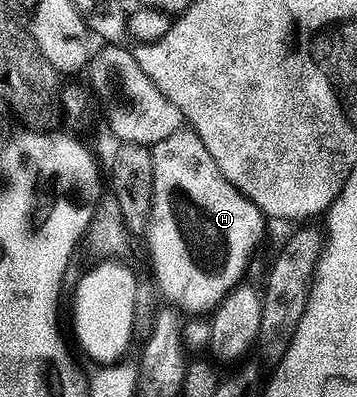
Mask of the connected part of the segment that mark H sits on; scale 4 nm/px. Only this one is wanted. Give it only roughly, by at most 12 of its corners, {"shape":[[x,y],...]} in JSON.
{"shape":[[181,128],[150,146],[160,295],[210,314],[263,212]]}

